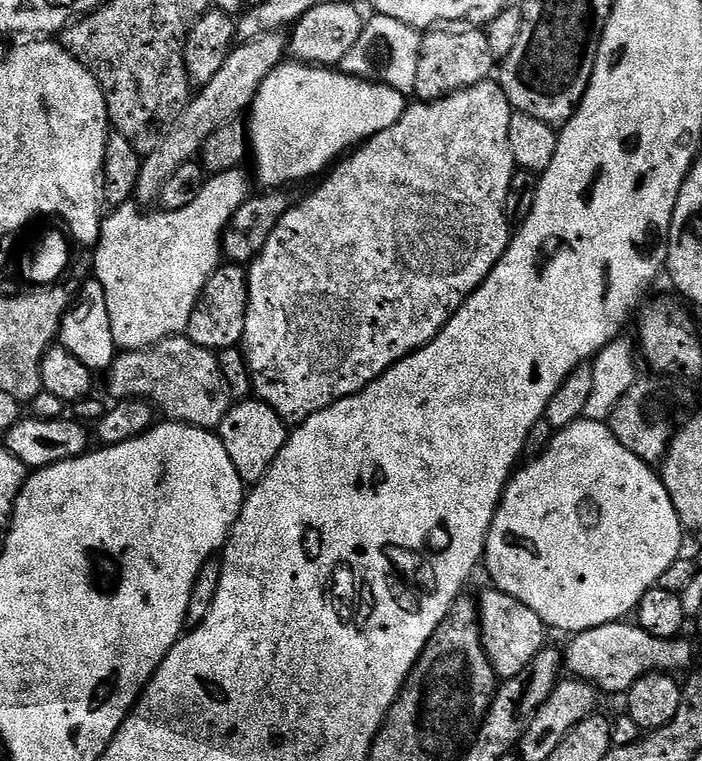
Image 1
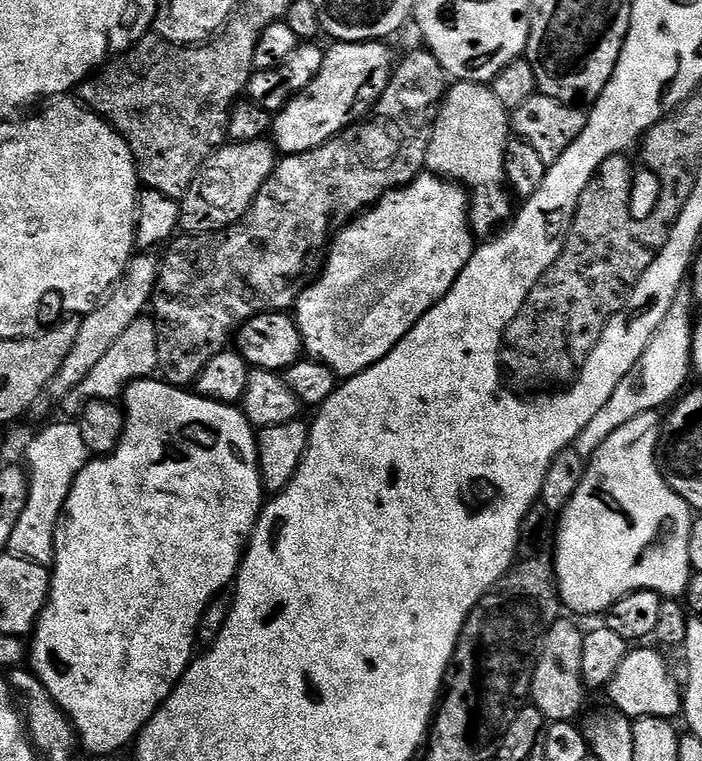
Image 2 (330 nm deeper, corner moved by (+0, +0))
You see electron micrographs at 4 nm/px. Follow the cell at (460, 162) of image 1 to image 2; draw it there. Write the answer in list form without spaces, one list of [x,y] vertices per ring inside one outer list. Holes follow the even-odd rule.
[[[421,174],[403,188],[387,192],[351,224],[343,225],[327,249],[322,271],[302,289],[294,305],[294,319],[307,359],[322,362],[337,377],[347,378],[357,376],[386,358],[386,354],[390,354],[409,330],[452,289],[458,274],[462,274],[466,262],[470,262],[474,233],[468,223],[469,203],[470,197],[459,183],[435,174]]]

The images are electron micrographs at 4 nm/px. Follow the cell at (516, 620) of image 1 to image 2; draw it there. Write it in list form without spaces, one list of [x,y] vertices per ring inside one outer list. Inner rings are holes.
[[[561,618],[554,622],[544,639],[544,646],[540,649],[540,660],[534,670],[530,700],[544,715],[545,721],[575,721],[576,715],[584,708],[586,689],[582,678],[582,642],[585,635],[585,629],[580,629],[574,621]]]

